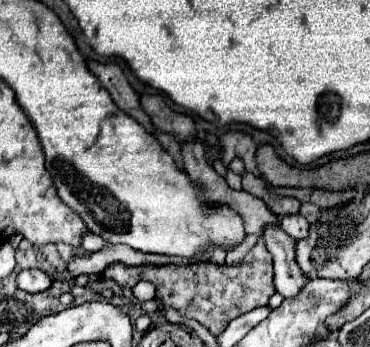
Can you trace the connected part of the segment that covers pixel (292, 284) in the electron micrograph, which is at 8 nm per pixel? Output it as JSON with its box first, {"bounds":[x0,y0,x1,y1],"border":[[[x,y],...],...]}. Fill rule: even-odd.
{"bounds":[263,225,307,299],"border":[[[279,225],[267,229],[267,233],[263,233],[263,239],[269,253],[273,255],[277,293],[285,299],[297,297],[299,291],[307,285],[307,277],[303,277],[295,261],[295,239],[287,237]]]}

